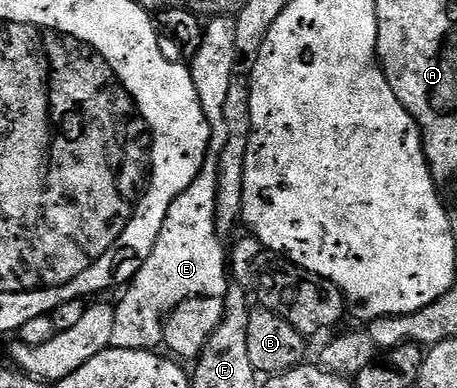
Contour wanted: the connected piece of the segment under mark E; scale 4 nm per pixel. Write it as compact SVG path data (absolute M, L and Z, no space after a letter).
M211 17L205 23L196 56L189 63L190 75L196 84L196 96L200 96L200 108L204 108L204 116L210 125L210 150L192 184L188 184L188 188L172 200L172 208L168 208L168 216L164 216L160 236L148 260L121 291L122 299L114 306L110 341L113 349L157 351L166 337L164 323L181 302L189 298L225 299L226 290L232 285L228 277L228 250L226 246L222 247L224 238L216 224L216 188L218 154L224 152L226 143L224 103L228 96L228 84L232 84L234 75L235 48L234 18Z

